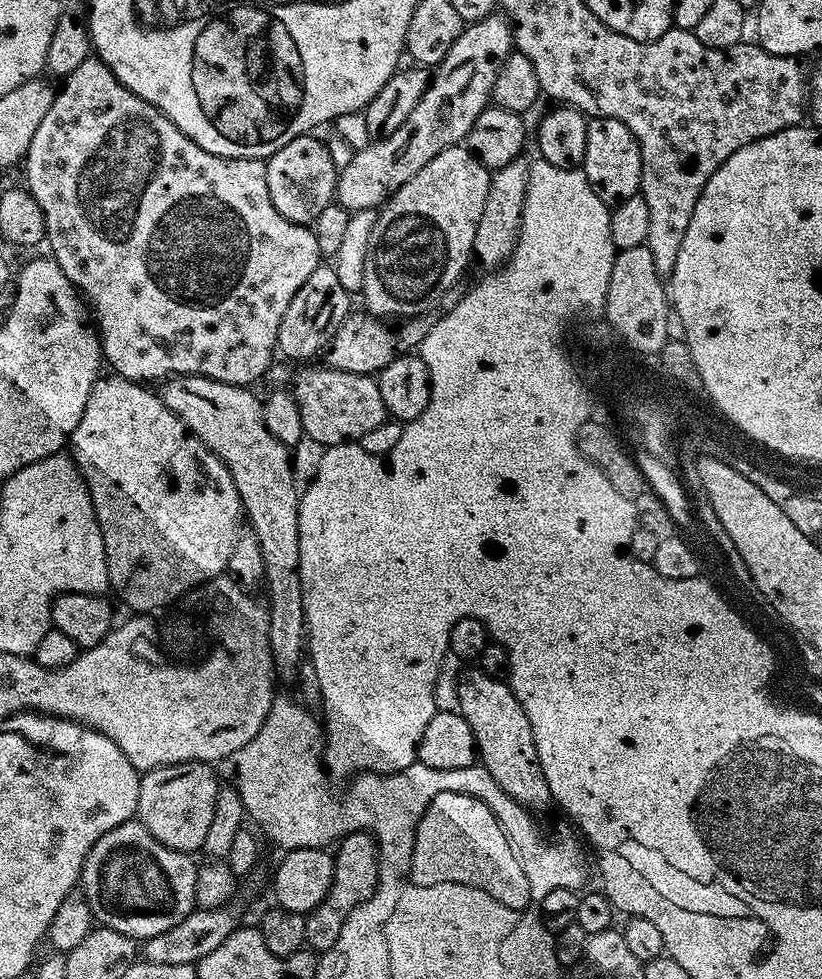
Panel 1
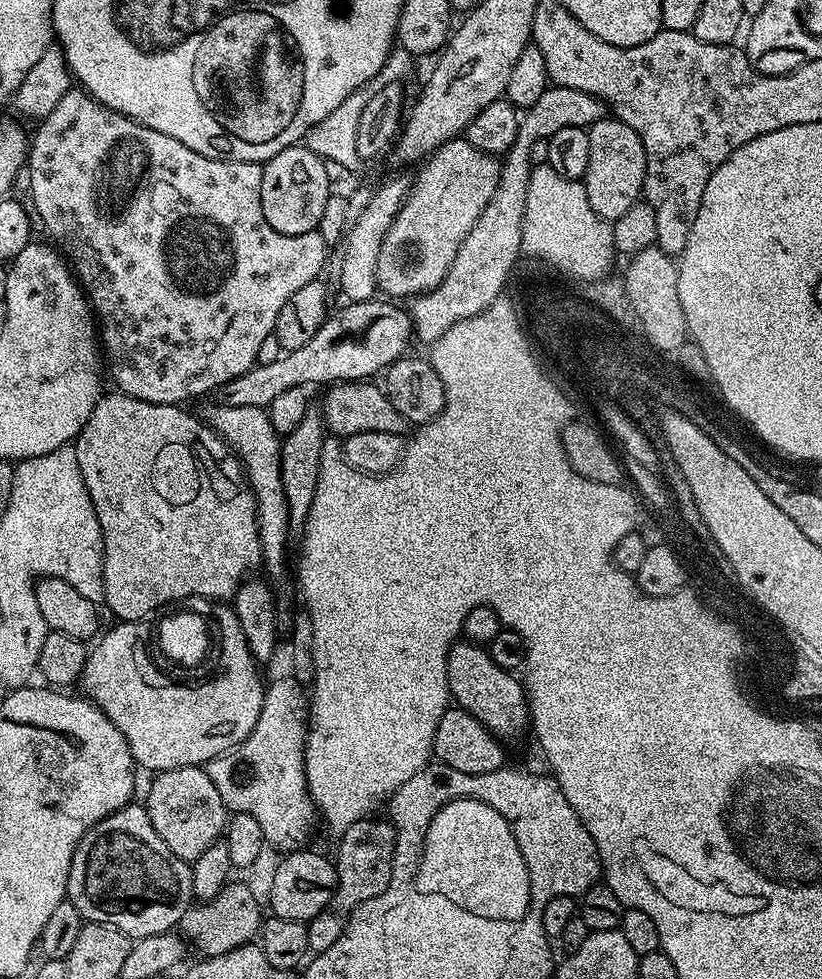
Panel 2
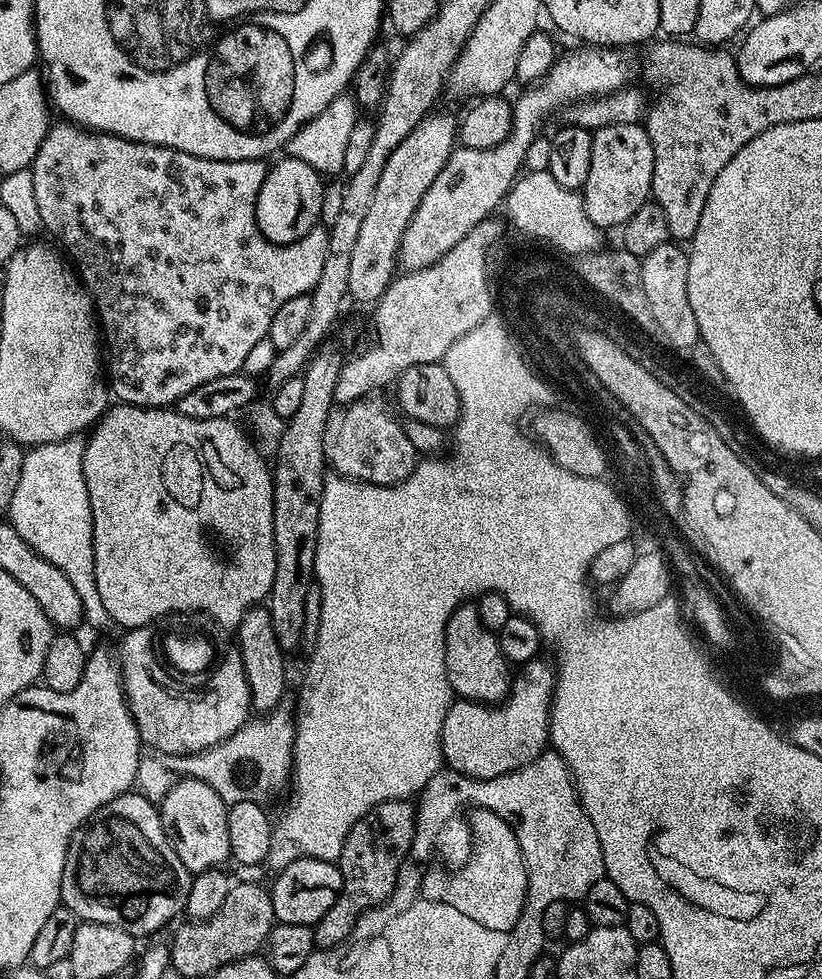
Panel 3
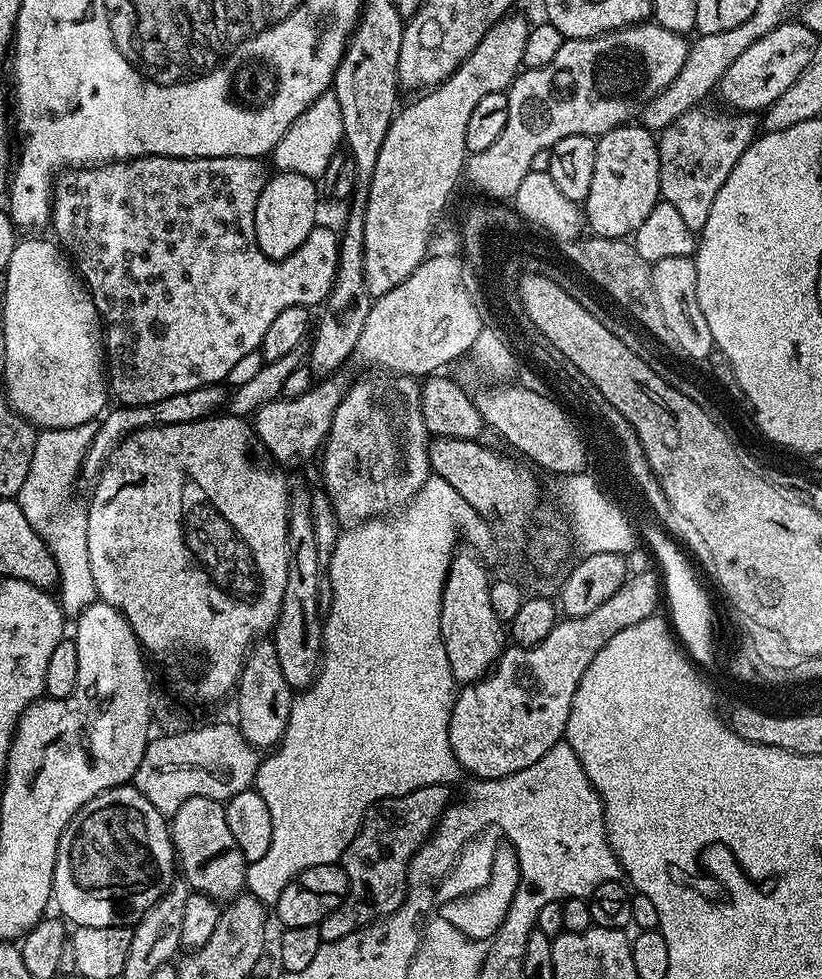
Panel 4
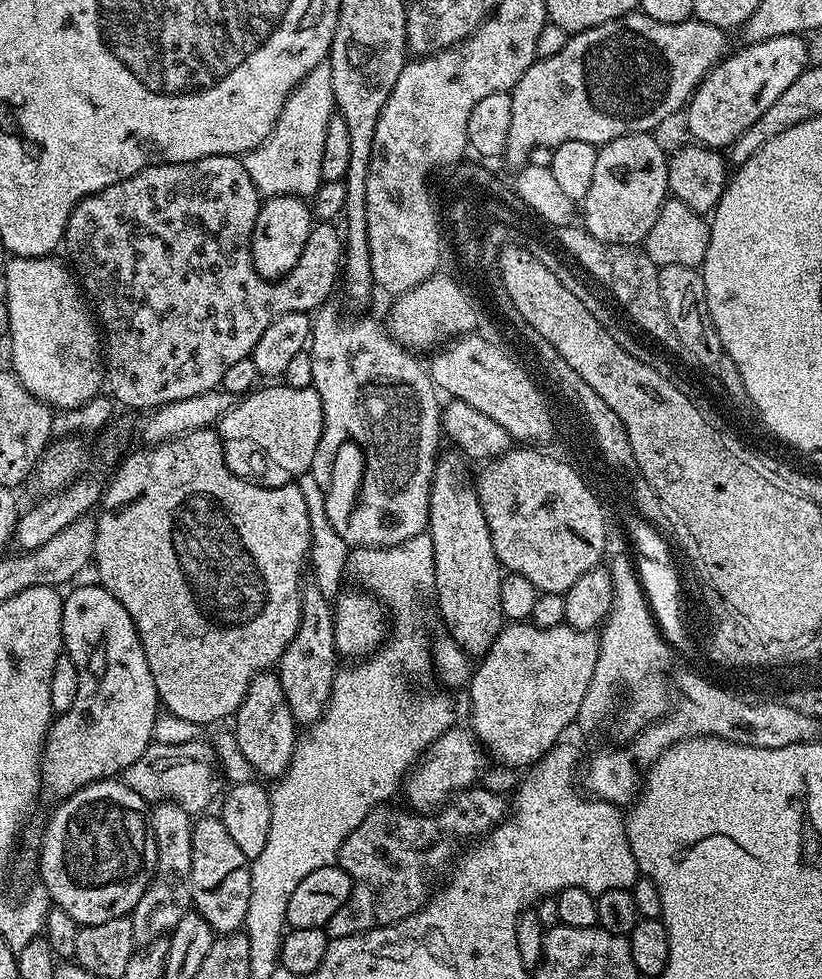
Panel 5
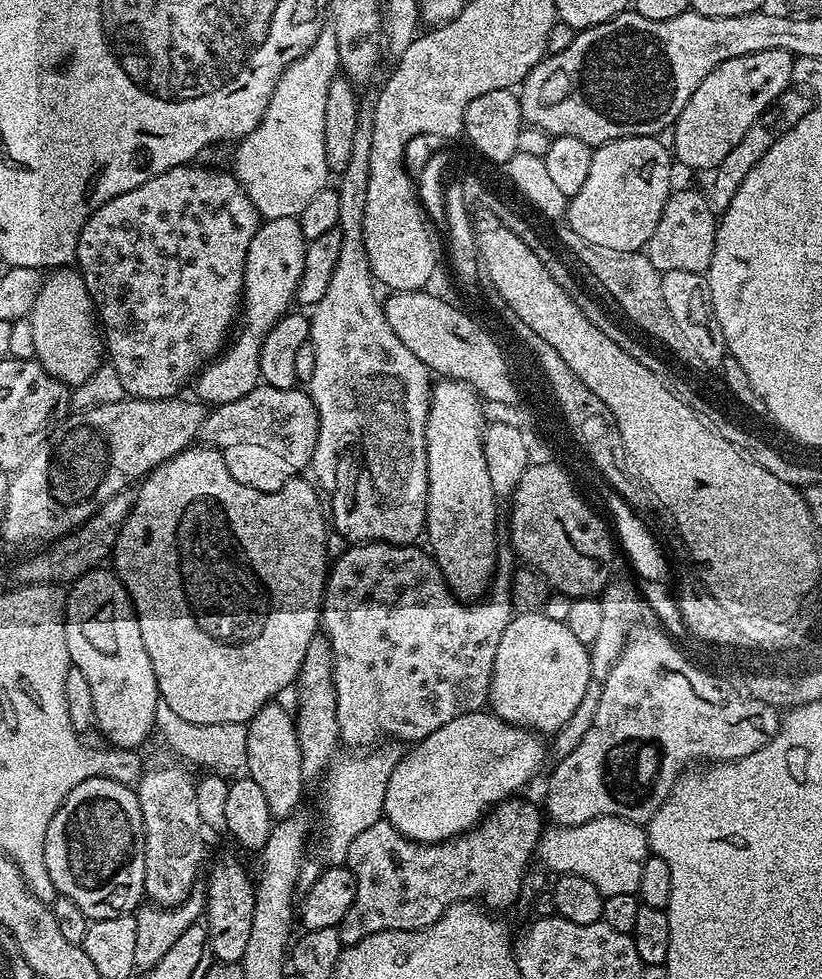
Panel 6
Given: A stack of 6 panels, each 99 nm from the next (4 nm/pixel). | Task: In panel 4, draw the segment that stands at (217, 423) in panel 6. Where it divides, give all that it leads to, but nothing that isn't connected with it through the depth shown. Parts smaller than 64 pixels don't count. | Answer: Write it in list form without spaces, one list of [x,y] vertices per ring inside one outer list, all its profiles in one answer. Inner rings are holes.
[[[324,378],[313,383],[310,390],[301,396],[284,396],[278,400],[266,402],[254,414],[254,436],[264,443],[264,448],[280,464],[296,464],[299,460],[308,460],[319,453],[328,439],[332,428],[332,419],[342,402],[345,385],[336,378]]]

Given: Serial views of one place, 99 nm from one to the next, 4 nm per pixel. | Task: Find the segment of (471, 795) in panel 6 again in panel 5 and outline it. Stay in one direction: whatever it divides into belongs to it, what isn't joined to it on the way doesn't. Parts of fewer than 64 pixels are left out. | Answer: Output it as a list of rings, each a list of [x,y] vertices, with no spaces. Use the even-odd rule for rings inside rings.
[[[460,727],[448,728],[446,734],[439,736],[424,751],[423,756],[417,760],[415,768],[408,773],[402,785],[402,796],[408,799],[406,804],[409,809],[421,814],[431,813],[447,804],[453,794],[463,792],[479,781],[476,779],[483,774],[489,760],[485,745],[477,740],[475,732],[467,727],[464,727],[465,729]]]

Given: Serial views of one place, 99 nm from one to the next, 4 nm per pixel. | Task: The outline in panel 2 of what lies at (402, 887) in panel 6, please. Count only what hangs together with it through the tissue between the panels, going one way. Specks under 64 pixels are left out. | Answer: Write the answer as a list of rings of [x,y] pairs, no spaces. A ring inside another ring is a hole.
[[[361,818],[358,822],[347,825],[344,832],[339,833],[340,849],[334,855],[336,865],[336,889],[330,898],[330,902],[312,920],[307,921],[308,926],[308,951],[315,954],[330,950],[338,938],[346,930],[346,922],[350,914],[362,902],[372,900],[376,896],[381,896],[388,889],[390,874],[392,873],[392,859],[394,858],[394,846],[396,845],[396,830],[387,819],[372,820],[373,818]]]

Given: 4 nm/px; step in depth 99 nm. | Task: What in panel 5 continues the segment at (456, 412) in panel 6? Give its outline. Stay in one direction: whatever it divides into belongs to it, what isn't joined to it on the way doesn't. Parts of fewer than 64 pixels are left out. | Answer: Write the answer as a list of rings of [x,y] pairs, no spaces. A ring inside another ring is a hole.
[[[451,450],[451,451],[452,452],[445,451],[443,455],[441,455],[439,459],[437,459],[436,469],[434,470],[434,478],[432,479],[432,489],[430,490],[430,506],[428,507],[428,526],[426,532],[427,535],[432,537],[432,549],[434,550],[434,562],[436,563],[436,565],[434,566],[434,574],[436,575],[436,586],[434,589],[434,597],[436,596],[436,604],[438,607],[440,607],[440,614],[444,618],[445,624],[448,626],[448,628],[446,628],[447,635],[451,636],[452,639],[455,640],[456,645],[458,645],[458,647],[462,651],[468,653],[469,657],[483,658],[483,656],[485,656],[485,654],[487,654],[488,651],[490,650],[490,646],[494,642],[494,638],[498,638],[498,634],[503,630],[503,628],[506,627],[506,621],[504,619],[504,615],[502,614],[502,565],[500,563],[500,559],[496,557],[496,551],[494,550],[494,542],[492,541],[492,538],[490,536],[490,526],[486,524],[486,514],[482,510],[482,502],[480,501],[480,499],[478,498],[478,494],[476,493],[476,485],[474,483],[474,472],[471,472],[471,470],[468,469],[468,467],[470,467],[469,461],[465,459],[465,457],[461,455],[459,451],[456,450]]]

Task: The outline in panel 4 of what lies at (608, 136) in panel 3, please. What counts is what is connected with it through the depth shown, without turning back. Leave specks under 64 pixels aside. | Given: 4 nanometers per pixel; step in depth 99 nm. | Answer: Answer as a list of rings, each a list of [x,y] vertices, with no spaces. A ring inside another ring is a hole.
[[[633,122],[597,139],[594,179],[590,181],[590,194],[582,201],[587,227],[593,233],[606,234],[607,239],[631,237],[661,199],[660,150],[653,133]]]

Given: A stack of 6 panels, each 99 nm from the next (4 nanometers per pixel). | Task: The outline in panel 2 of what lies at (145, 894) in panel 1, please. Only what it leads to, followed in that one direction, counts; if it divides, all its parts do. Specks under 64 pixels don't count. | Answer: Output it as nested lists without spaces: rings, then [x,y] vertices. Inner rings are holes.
[[[132,802],[95,824],[78,842],[70,862],[66,896],[85,921],[109,924],[130,938],[153,936],[173,931],[185,912],[193,907],[192,870],[189,861],[179,860],[174,850],[158,838],[158,830],[154,830],[150,822],[147,807],[140,805],[139,808],[136,802]]]

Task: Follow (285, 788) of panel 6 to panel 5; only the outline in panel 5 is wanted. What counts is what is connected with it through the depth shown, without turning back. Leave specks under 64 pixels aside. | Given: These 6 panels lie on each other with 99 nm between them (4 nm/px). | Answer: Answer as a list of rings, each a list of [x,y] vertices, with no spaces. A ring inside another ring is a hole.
[[[275,671],[259,672],[252,679],[242,698],[242,706],[236,711],[234,723],[238,747],[245,755],[246,762],[250,762],[253,773],[260,775],[261,772],[271,778],[283,776],[296,749],[298,725],[286,702],[286,694],[282,694],[282,682]]]

